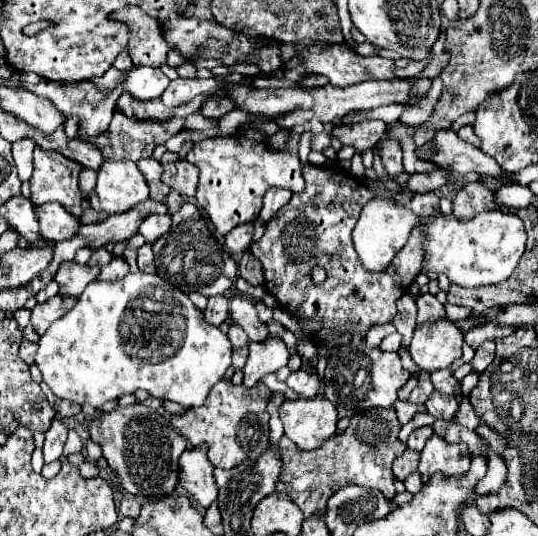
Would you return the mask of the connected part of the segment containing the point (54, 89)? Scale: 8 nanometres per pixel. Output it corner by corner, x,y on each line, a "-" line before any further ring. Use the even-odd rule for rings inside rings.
128,68
123,71
123,80
120,80
120,86
114,88
114,90
98,90
96,84
92,82
72,82
72,84
58,84
58,82
46,82
42,80
40,84
36,86
28,86
32,92
36,92
38,96
44,96
44,98
50,98
52,104
56,108
62,110
64,116
78,116
80,120
80,128
78,128
78,136
100,136
102,132
106,132
110,120
112,120
112,114
114,114
114,106
116,106
116,100
118,96
124,92
125,77
132,70
-
88,114
88,116
86,116

